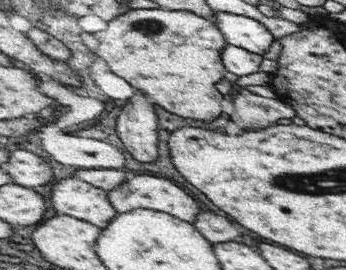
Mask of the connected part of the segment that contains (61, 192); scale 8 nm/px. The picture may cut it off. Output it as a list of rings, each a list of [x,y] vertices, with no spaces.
[[[63,179],[51,191],[51,207],[59,214],[80,218],[105,229],[117,211],[107,201],[108,190],[78,179]]]

